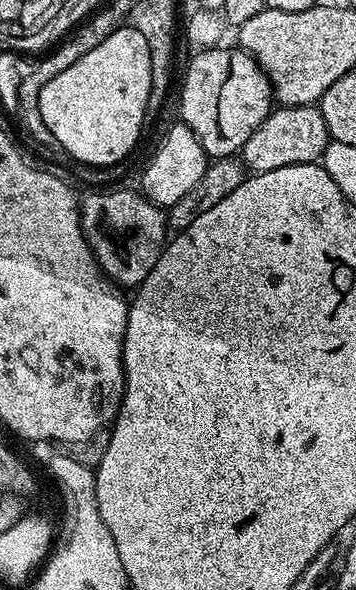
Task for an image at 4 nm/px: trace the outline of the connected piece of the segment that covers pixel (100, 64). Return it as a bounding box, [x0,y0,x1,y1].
[40,26,152,164]

